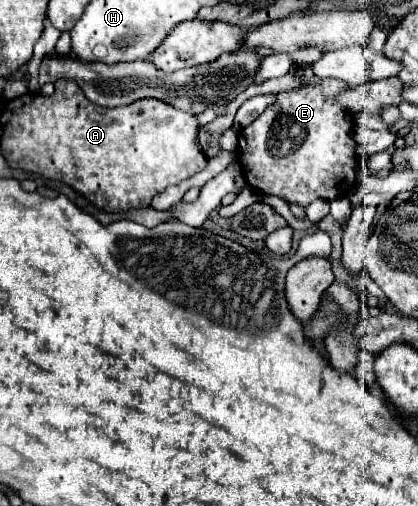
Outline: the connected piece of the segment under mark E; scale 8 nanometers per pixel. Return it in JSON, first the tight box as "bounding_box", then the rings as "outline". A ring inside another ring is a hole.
{"bounding_box":[237,65,355,207],"outline":[[[305,65],[297,69],[297,75],[303,75],[309,79],[307,87],[279,93],[277,101],[267,107],[257,121],[253,121],[249,127],[241,129],[239,133],[239,149],[237,159],[243,167],[243,175],[247,183],[257,189],[263,195],[277,195],[287,203],[299,203],[301,207],[307,207],[315,199],[337,199],[347,193],[347,189],[355,183],[355,139],[353,139],[353,123],[345,109],[341,109],[333,97],[347,89],[341,79],[317,79],[311,71],[311,65]]]}

